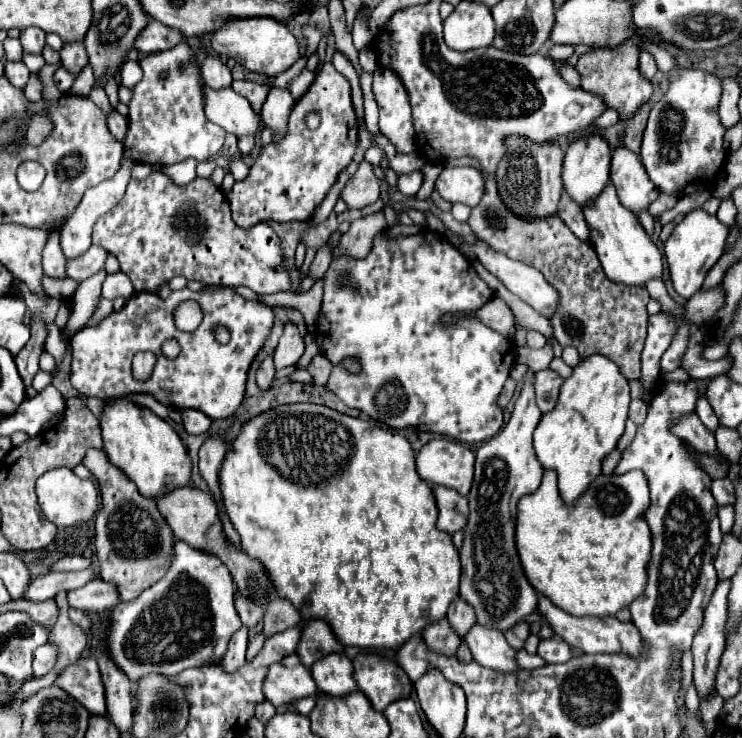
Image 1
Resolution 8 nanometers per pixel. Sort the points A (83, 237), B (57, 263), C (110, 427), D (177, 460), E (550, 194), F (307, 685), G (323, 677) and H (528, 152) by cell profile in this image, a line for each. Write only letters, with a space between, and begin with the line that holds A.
A
B
C D
E H
F
G

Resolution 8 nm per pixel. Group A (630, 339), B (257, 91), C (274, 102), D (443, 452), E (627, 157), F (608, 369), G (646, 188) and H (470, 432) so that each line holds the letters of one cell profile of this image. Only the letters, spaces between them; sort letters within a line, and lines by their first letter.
A
B
C
D
E G
F
H

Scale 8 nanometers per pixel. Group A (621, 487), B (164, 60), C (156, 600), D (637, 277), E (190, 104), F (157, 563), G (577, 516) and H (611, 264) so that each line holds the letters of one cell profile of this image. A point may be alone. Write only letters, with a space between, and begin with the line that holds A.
A G
B E
C
D H
F

